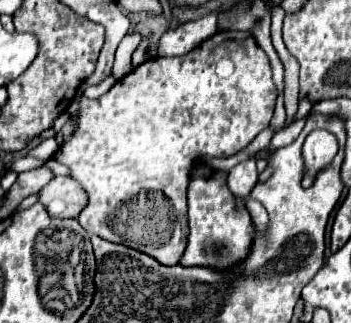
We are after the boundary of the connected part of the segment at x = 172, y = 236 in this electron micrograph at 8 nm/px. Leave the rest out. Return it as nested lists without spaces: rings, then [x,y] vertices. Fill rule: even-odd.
[[[236,30],[218,32],[184,56],[146,60],[98,100],[82,98],[78,128],[74,136],[58,148],[58,162],[70,166],[72,178],[80,182],[90,196],[78,222],[88,234],[142,250],[164,266],[178,264],[188,236],[186,188],[194,158],[198,154],[228,158],[242,152],[270,124],[274,102],[276,86],[272,82],[268,56],[250,32]]]

